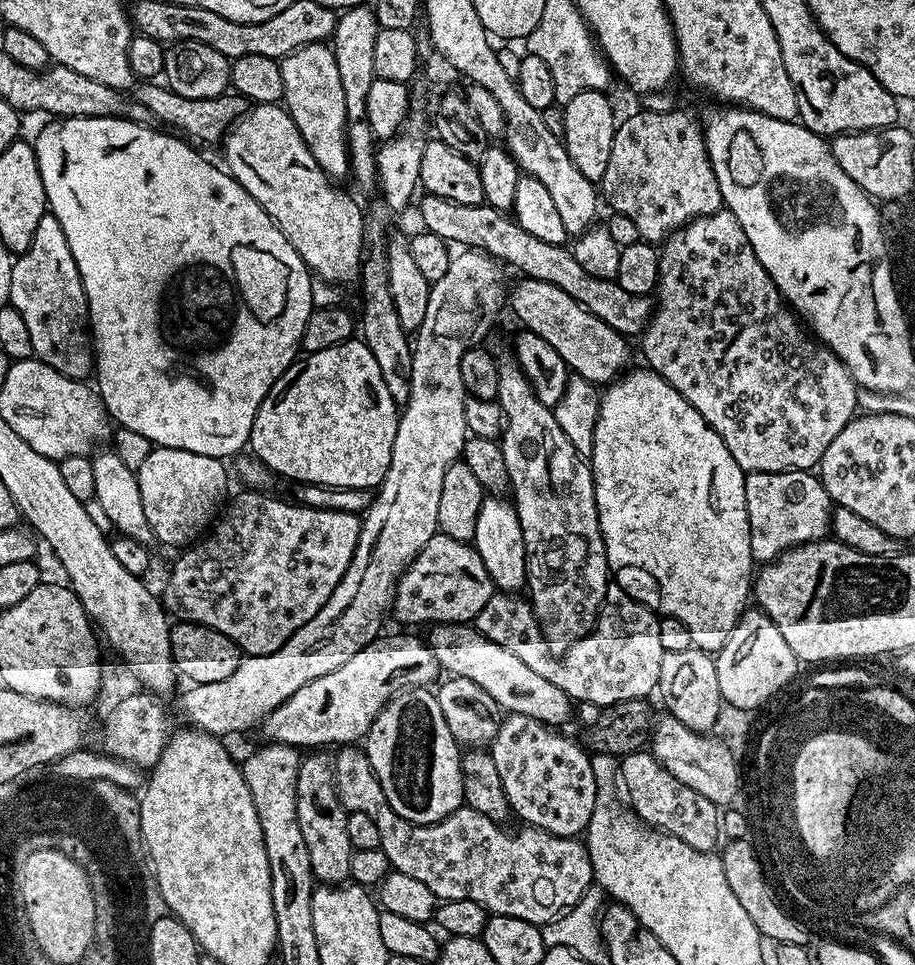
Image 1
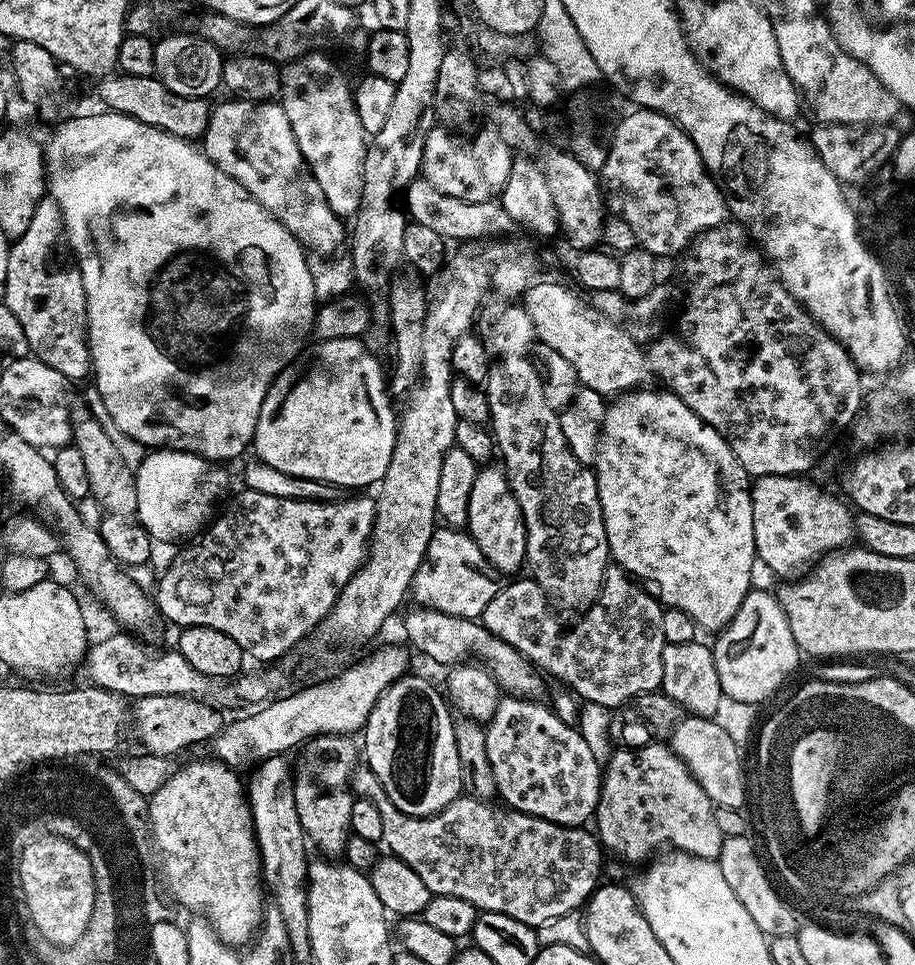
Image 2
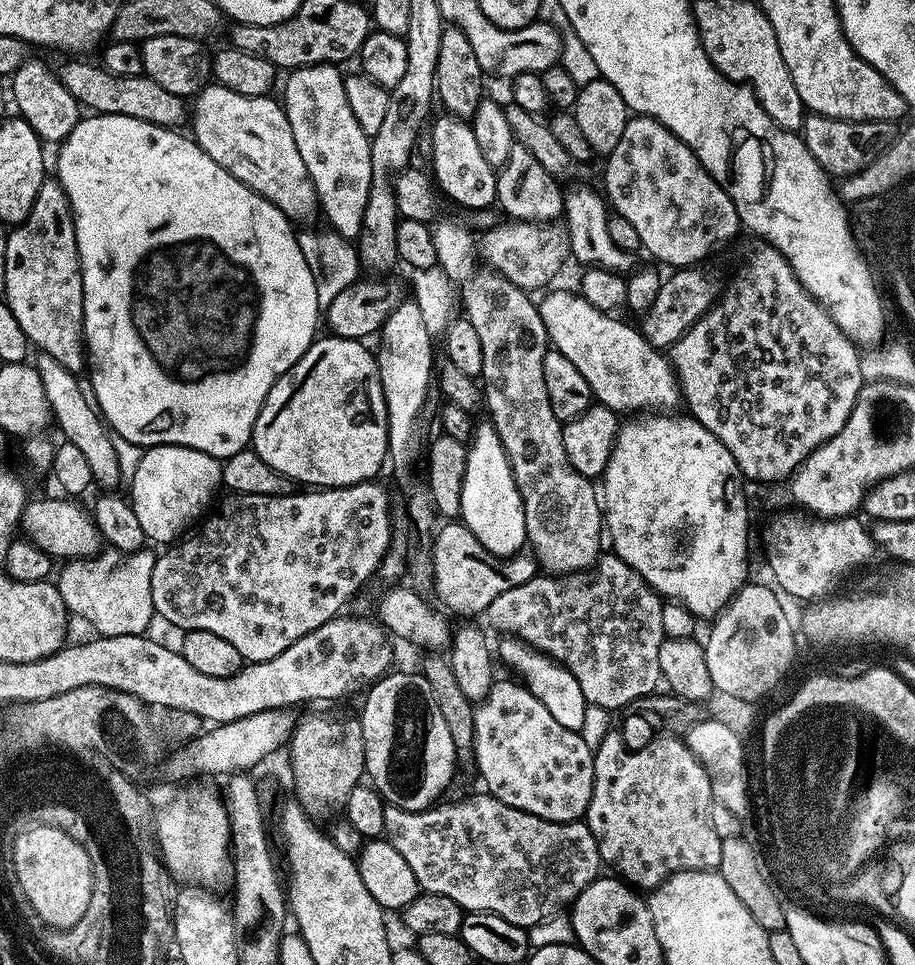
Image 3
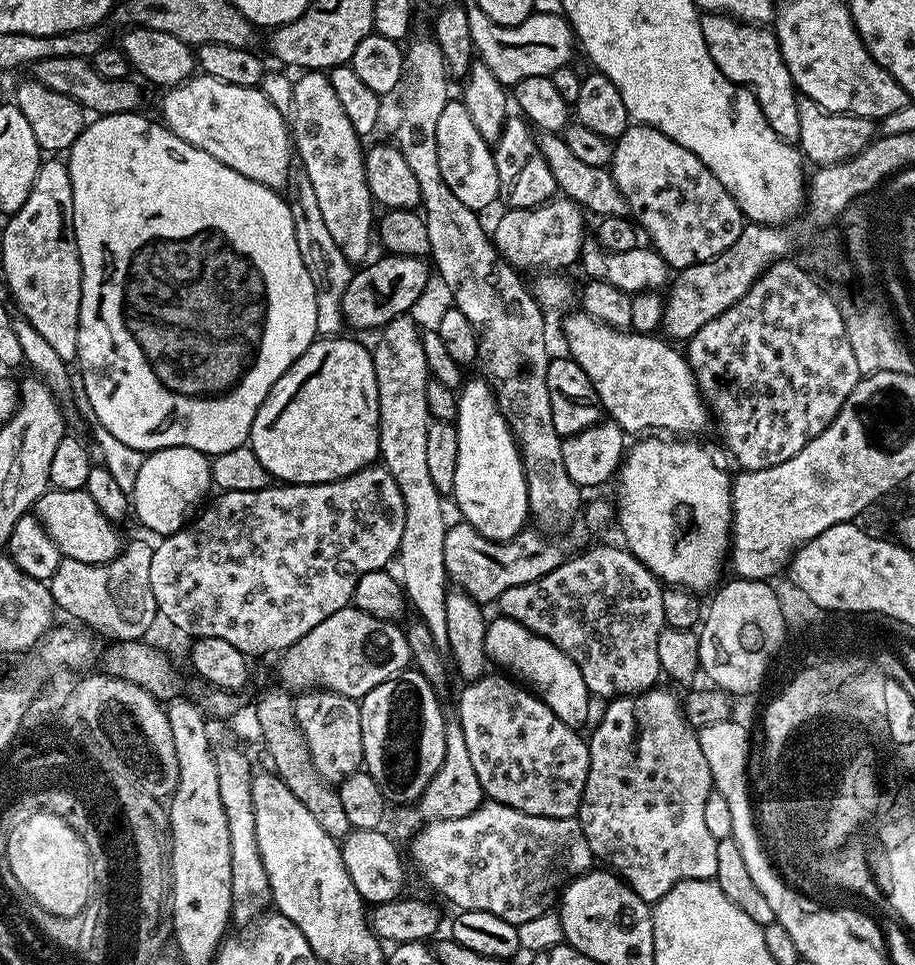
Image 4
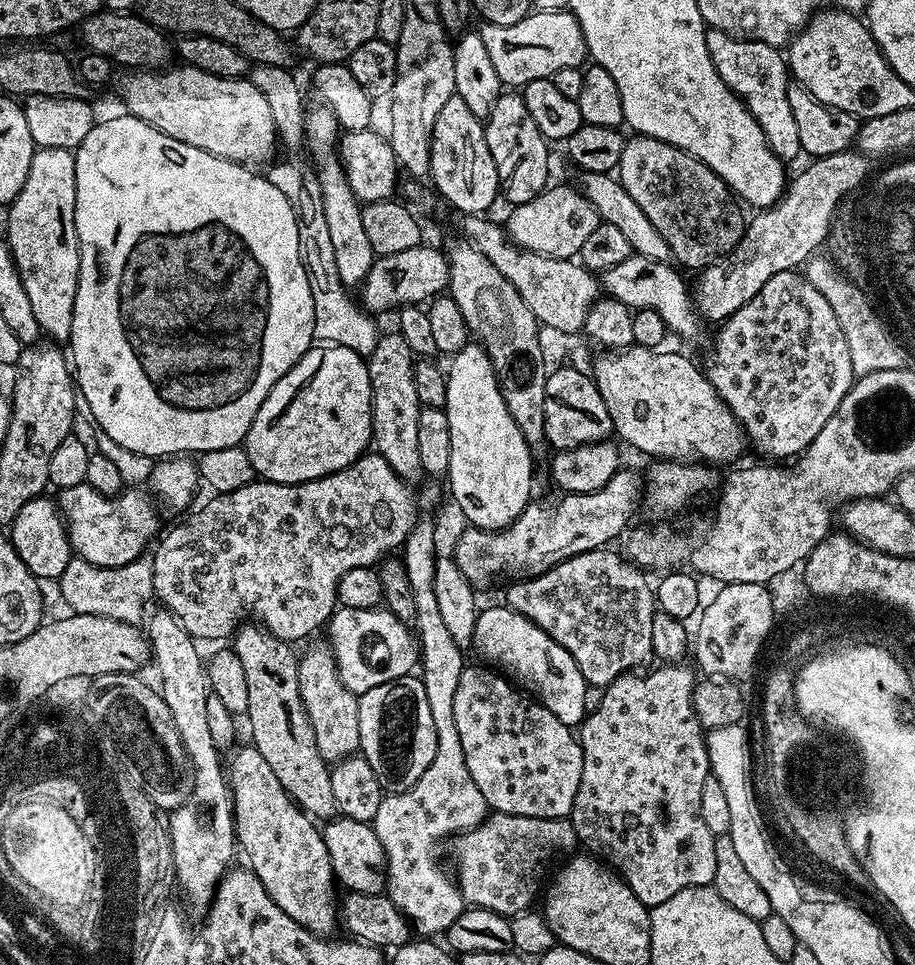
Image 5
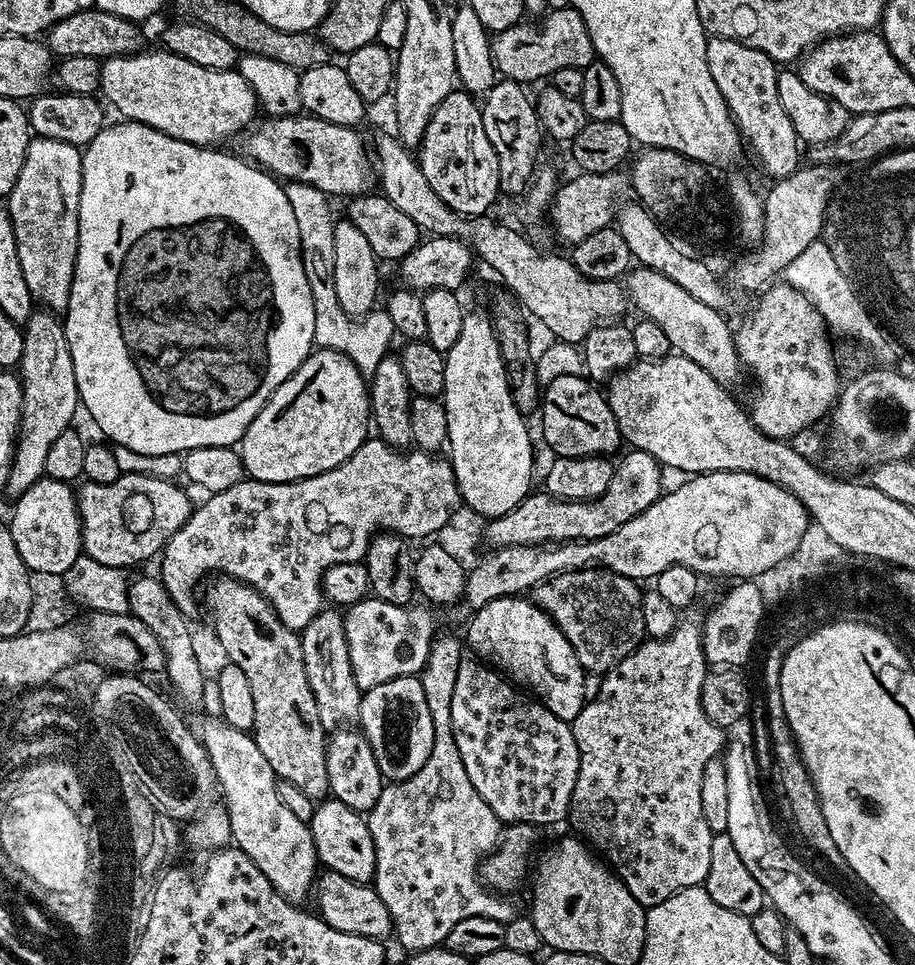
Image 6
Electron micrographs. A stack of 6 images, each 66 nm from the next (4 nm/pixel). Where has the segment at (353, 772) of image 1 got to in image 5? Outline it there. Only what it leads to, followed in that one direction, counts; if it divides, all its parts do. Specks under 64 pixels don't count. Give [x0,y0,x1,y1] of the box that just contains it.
[454,812,578,918]

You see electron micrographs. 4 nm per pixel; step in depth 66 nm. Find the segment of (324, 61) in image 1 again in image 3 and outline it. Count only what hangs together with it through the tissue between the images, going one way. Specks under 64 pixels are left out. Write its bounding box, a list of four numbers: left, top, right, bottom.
[282,64,372,241]

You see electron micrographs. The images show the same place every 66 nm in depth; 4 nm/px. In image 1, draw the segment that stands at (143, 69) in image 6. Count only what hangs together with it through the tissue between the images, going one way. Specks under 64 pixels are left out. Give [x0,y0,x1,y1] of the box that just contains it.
[222,104,366,286]

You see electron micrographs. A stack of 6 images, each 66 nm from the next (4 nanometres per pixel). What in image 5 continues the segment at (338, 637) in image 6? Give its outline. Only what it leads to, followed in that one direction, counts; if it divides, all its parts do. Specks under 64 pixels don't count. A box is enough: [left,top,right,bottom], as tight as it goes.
[298,643,360,766]

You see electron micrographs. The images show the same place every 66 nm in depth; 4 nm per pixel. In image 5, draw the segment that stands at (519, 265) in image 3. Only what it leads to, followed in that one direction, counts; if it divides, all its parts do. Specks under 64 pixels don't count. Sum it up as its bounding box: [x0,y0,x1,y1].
[506,184,601,260]

